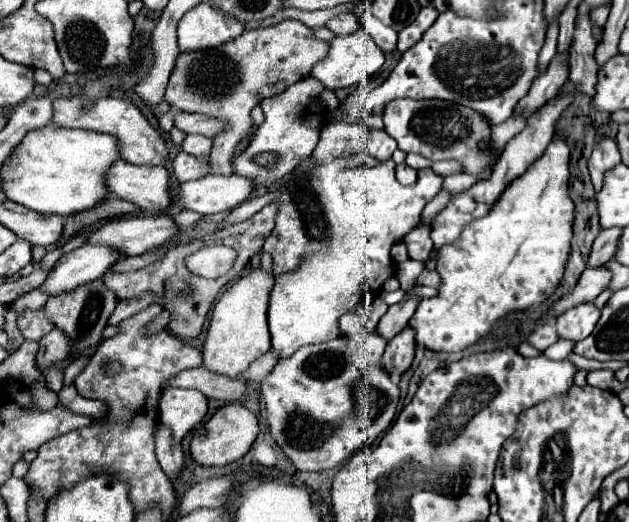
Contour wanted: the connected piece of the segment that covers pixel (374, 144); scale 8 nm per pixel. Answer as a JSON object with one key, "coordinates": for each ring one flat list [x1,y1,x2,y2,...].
{"coordinates":[[368,127,368,137,364,141,366,145,366,151,374,157,378,157,380,161,388,161,394,153,394,149,398,147,396,141,384,131,384,129,374,129,374,127]]}

